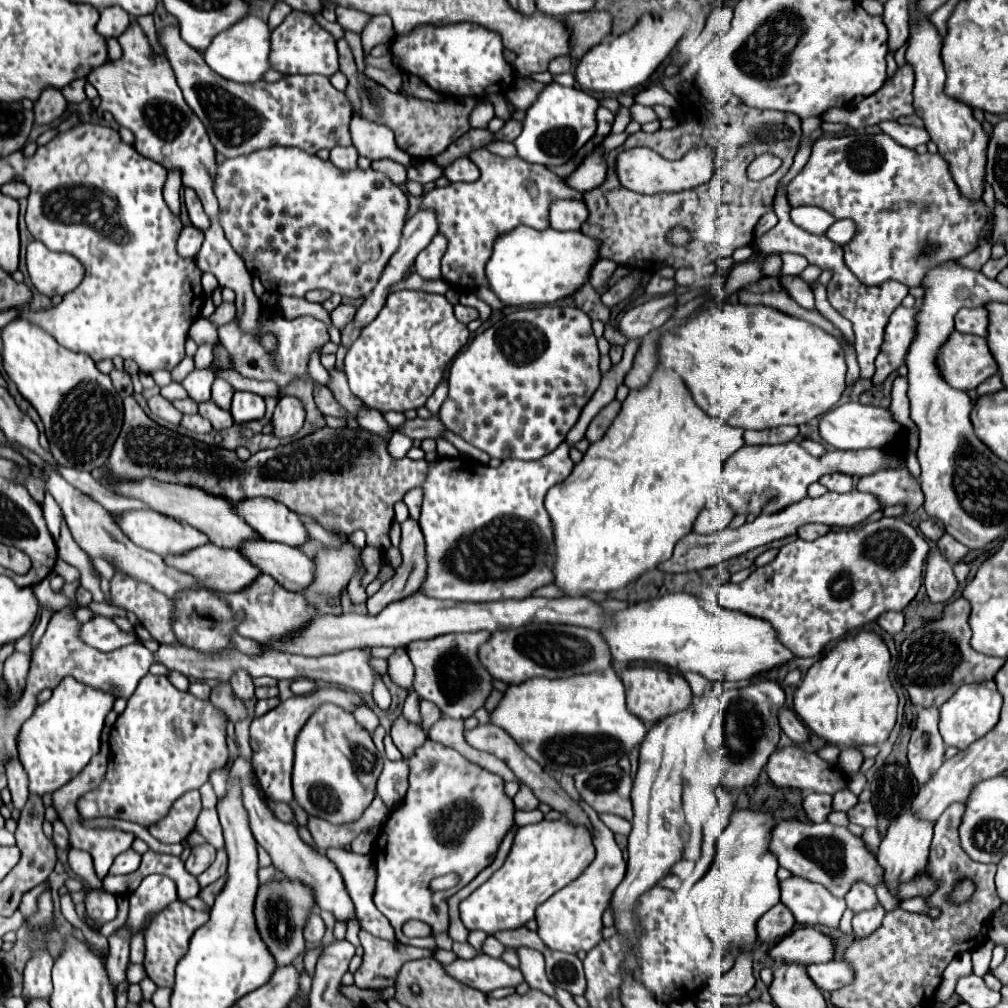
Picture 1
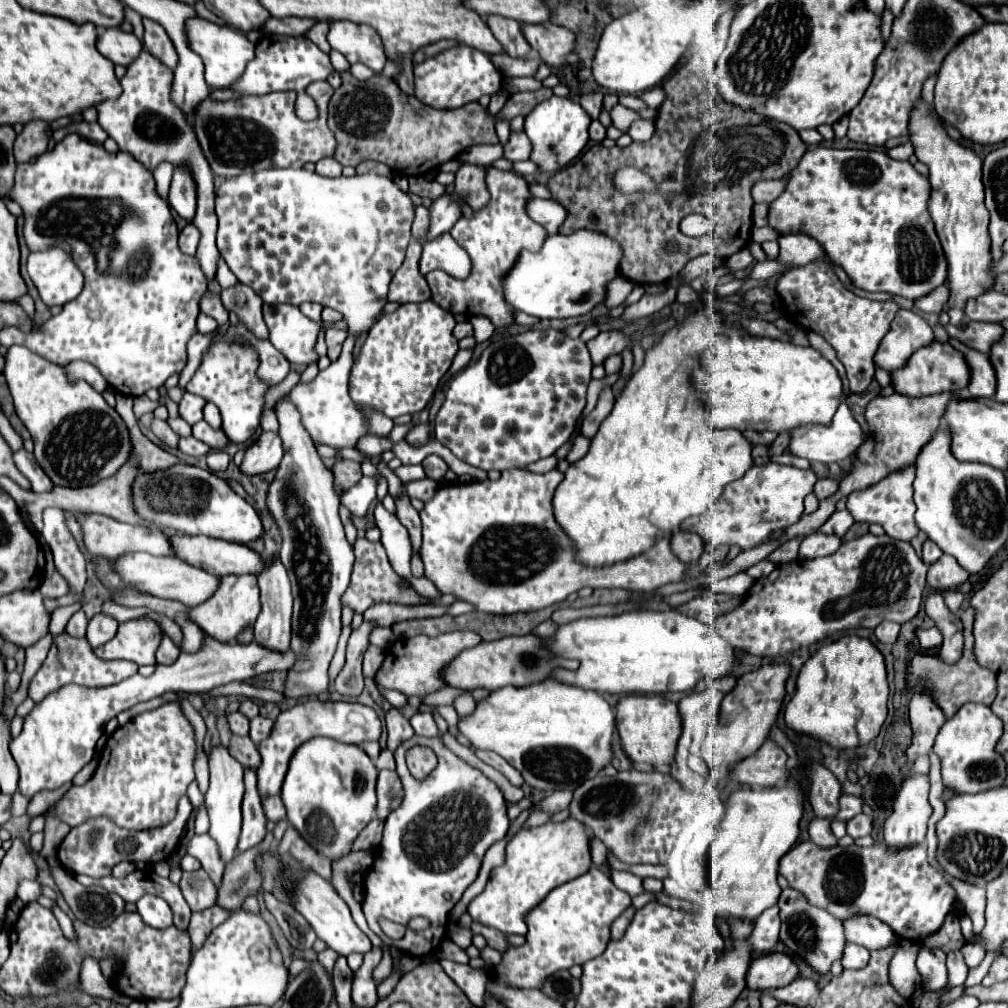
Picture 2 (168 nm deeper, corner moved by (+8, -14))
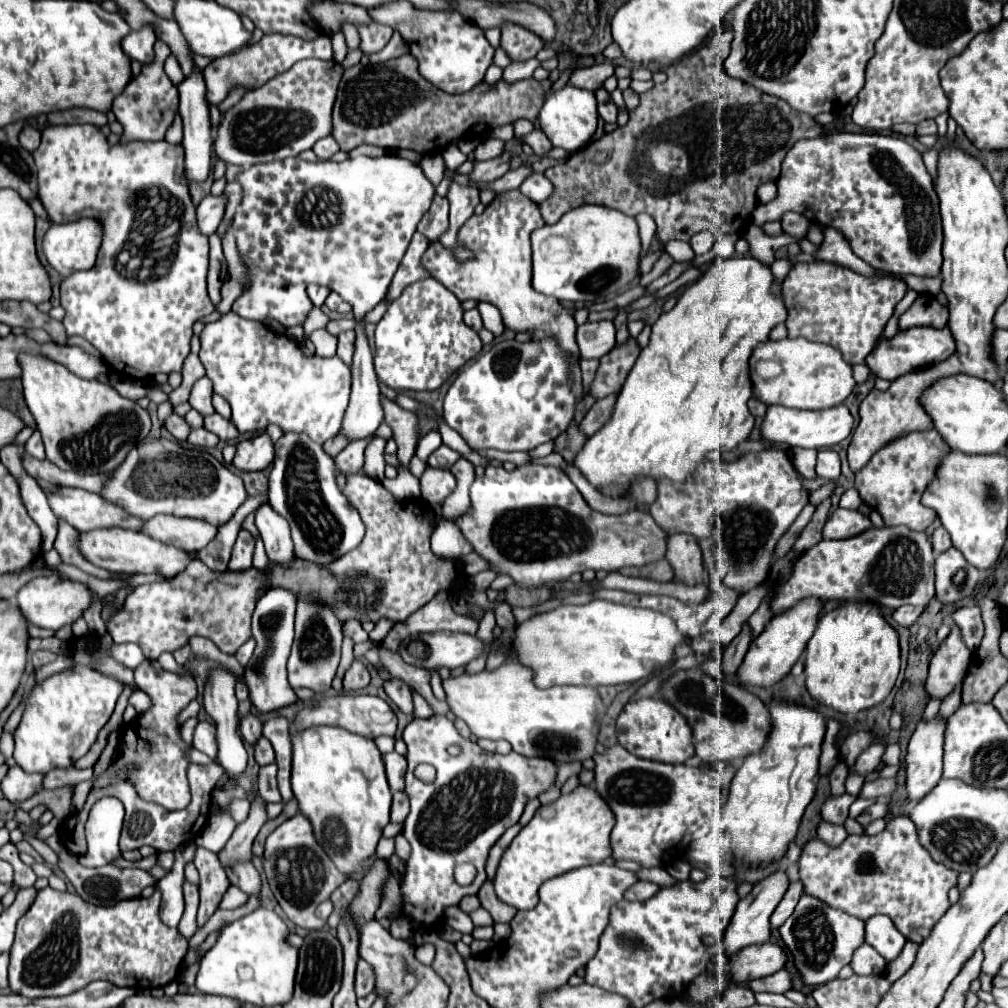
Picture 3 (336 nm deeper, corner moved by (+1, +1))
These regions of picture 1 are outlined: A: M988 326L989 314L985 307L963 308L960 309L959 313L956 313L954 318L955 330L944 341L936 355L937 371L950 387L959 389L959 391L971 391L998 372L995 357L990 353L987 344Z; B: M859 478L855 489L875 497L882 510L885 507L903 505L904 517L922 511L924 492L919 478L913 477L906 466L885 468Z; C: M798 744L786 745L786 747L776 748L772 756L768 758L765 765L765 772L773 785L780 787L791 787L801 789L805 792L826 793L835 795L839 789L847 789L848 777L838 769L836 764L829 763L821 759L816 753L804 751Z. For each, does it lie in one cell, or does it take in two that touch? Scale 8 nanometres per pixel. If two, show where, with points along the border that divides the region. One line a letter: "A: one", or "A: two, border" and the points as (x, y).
A: two, border (954, 330), (970, 333), (986, 338)
B: one
C: one

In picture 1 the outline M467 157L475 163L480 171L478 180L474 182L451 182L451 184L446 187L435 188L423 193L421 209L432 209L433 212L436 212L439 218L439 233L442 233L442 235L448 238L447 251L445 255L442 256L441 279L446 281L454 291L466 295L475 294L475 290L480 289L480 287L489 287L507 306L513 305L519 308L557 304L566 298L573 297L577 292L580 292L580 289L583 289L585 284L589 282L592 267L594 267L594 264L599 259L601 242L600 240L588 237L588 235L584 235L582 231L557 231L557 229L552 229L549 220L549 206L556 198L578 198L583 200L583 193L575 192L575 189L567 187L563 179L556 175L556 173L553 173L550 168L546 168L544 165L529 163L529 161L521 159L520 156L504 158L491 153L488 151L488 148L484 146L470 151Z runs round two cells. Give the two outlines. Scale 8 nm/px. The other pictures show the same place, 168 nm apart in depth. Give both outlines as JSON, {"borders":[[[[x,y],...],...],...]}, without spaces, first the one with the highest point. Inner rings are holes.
{"borders":[[[[479,147],[467,154],[468,159],[478,167],[480,176],[474,182],[451,182],[442,188],[435,188],[423,193],[421,209],[432,209],[439,218],[439,233],[448,238],[448,247],[441,262],[441,279],[454,291],[461,294],[475,294],[480,287],[489,287],[485,267],[493,252],[497,237],[501,237],[520,225],[543,231],[550,228],[549,206],[556,198],[578,198],[583,200],[583,193],[575,192],[564,184],[556,173],[544,165],[529,163],[520,156],[504,158]]],[[[520,225],[496,239],[485,267],[489,288],[507,306],[557,304],[573,297],[589,282],[600,247],[600,240],[588,237],[582,231],[557,231],[552,227],[540,231]]]]}

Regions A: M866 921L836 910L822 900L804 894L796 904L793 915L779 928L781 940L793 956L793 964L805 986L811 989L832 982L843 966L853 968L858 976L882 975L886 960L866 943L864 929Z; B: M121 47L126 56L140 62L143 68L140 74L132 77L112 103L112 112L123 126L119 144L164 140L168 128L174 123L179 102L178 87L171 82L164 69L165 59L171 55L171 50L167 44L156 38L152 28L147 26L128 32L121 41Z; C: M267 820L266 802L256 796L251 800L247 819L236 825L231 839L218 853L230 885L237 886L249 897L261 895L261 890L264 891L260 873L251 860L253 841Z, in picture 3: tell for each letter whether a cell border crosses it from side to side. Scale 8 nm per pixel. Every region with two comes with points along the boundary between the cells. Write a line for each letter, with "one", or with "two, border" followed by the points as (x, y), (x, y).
A: two, border (865, 943), (863, 942), (855, 950), (851, 956), (850, 965)
B: two, border (157, 38), (153, 45), (154, 57), (143, 66)
C: two, border (250, 861), (244, 860), (226, 871)

